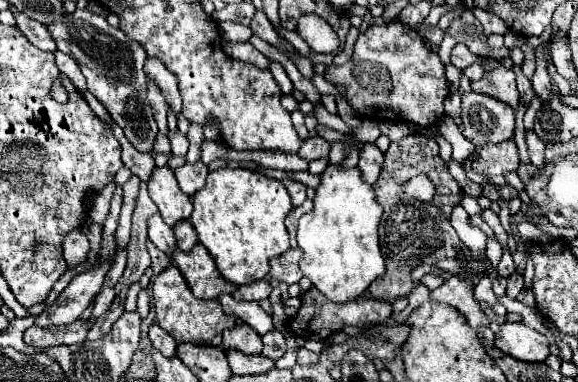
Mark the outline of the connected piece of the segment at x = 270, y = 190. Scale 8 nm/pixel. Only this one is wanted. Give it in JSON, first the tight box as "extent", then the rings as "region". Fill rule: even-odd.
{"extent":[189,169,291,285],"region":[[[217,169],[207,175],[205,189],[193,195],[193,213],[189,221],[197,231],[199,243],[207,247],[207,251],[215,259],[219,273],[235,285],[247,285],[263,279],[269,273],[269,259],[289,249],[289,235],[283,221],[291,209],[291,197],[287,195],[287,189],[281,181],[247,169]]]}

